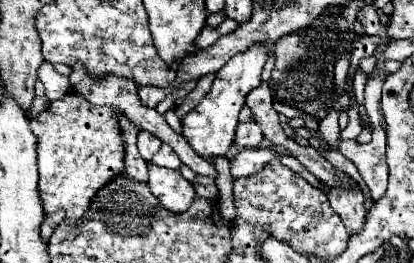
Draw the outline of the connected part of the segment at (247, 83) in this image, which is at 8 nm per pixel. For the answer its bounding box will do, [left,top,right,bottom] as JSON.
[182,46,268,162]

